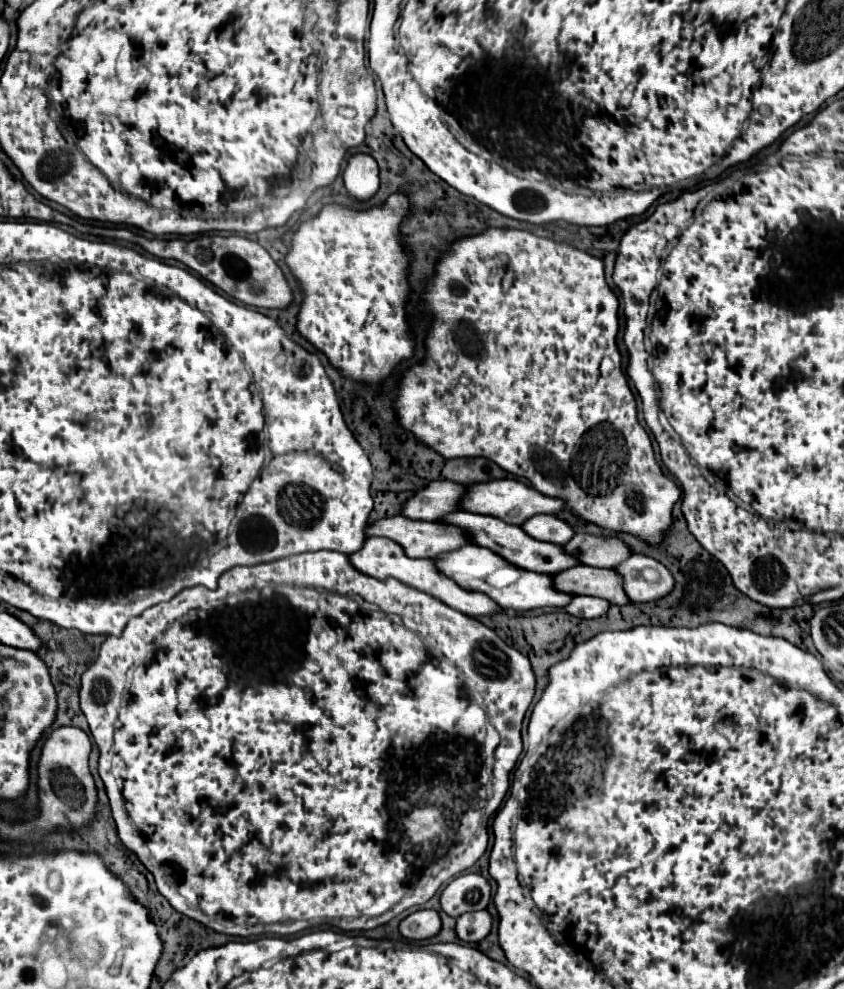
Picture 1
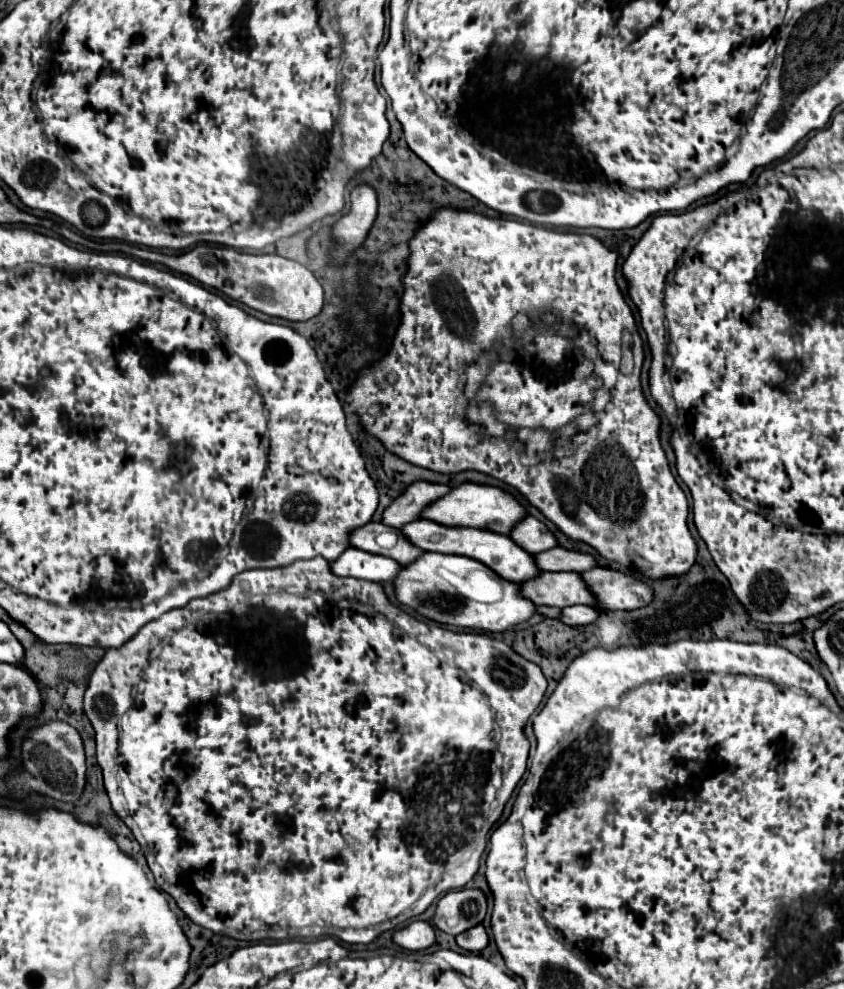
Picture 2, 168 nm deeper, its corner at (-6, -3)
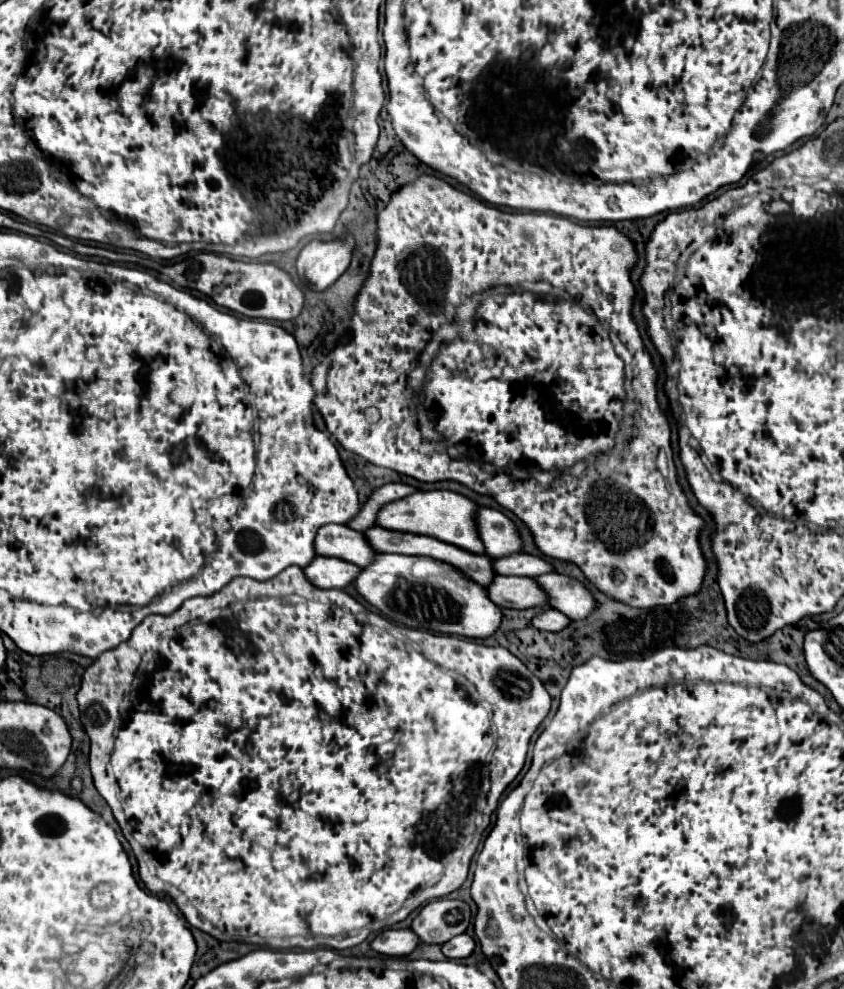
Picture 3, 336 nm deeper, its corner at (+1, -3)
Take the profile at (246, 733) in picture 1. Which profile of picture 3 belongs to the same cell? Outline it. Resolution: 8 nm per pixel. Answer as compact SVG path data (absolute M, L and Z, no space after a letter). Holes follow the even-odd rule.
M295 565L269 581L239 577L213 597L185 601L173 615L149 615L133 631L129 641L109 653L113 653L113 659L107 659L105 653L83 673L76 698L81 723L91 739L89 759L95 787L111 807L125 839L129 841L139 863L141 879L153 893L167 893L191 927L221 941L251 941L261 947L275 947L275 941L269 939L291 937L295 937L295 941L285 941L283 949L355 947L365 941L369 933L393 925L393 915L395 923L399 923L425 901L445 897L459 889L467 879L469 863L477 851L481 833L489 825L489 799L495 795L497 807L499 797L525 765L529 739L551 709L551 697L541 679L505 647L487 647L466 637L393 625L385 617L369 613L345 591L313 589L313 585L305 581L305 575L301 575L301 567ZM149 651L153 653L153 661L145 661L145 653ZM142 661L145 661L145 677L137 677L137 673L141 673ZM473 695L479 697L479 701L471 701ZM115 725L119 729L117 737L113 735ZM493 732L497 732L497 749L489 763L487 757L495 745ZM485 793L487 805L481 813Z

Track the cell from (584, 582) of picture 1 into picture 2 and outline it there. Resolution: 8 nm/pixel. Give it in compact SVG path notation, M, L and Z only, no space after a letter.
M542 573L532 581L522 583L524 597L532 599L536 605L550 607L570 607L570 605L598 605L598 599L588 589L580 573Z

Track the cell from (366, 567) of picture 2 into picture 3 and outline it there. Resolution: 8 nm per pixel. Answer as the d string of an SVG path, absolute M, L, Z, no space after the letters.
M315 557L303 569L307 581L319 589L343 589L359 571L361 569L357 569L355 565L337 561L335 557Z

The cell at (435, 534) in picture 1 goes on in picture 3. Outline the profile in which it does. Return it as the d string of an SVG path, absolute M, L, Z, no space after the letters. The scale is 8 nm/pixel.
M347 525L321 527L317 531L313 549L315 549L315 555L337 557L337 559L343 559L357 567L369 565L369 561L373 561L373 557L375 557L373 549L369 549L369 545L365 545L365 537L361 537L359 531L353 531Z

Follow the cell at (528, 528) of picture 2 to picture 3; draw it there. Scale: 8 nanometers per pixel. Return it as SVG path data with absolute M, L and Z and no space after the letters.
M479 507L475 513L477 535L485 545L489 557L505 557L521 551L521 537L515 523L497 509Z

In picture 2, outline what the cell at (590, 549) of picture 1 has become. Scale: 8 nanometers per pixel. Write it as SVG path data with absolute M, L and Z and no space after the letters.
M554 547L548 549L546 553L538 553L536 563L540 565L542 571L576 571L576 573L584 573L598 565L590 553L568 551L564 547Z

